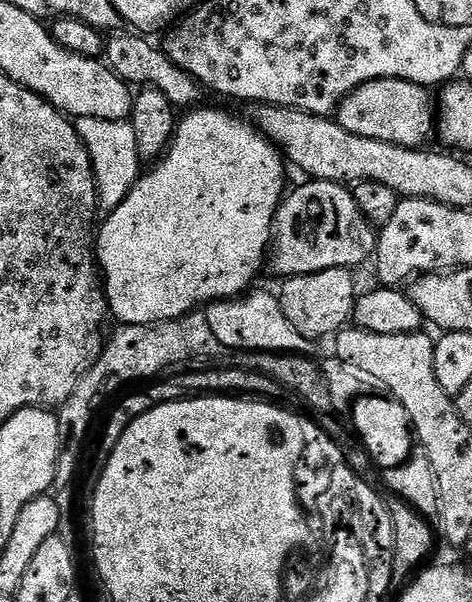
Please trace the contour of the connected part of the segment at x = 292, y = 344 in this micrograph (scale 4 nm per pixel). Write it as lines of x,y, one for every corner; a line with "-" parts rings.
252,289
237,298
224,298
221,302
210,303
205,313
209,320
209,328
213,328
213,336
228,351
260,350
274,354
314,355
316,343
310,338
301,336
285,320
285,312
281,312
281,304
274,293
267,290

